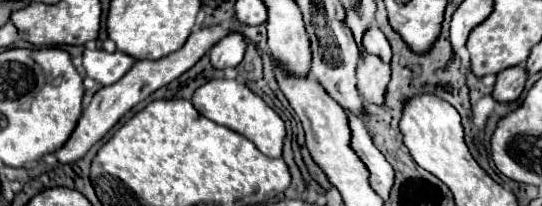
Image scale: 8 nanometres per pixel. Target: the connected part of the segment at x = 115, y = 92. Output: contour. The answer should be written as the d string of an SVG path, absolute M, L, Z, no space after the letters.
M211 26L211 28L201 28L199 32L193 32L185 46L179 52L173 52L161 60L137 60L133 64L133 68L115 84L111 86L103 86L91 100L91 104L83 110L77 128L73 130L73 134L69 136L69 140L55 152L55 158L61 164L71 164L77 162L79 158L83 158L83 154L87 154L87 150L99 142L117 122L123 114L127 114L135 104L139 104L141 100L145 100L149 94L153 94L157 88L161 88L163 84L167 84L167 80L175 80L179 78L183 72L187 72L217 40L221 40L223 36L227 36L229 30L223 30L219 26Z

